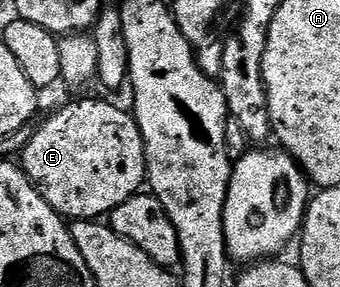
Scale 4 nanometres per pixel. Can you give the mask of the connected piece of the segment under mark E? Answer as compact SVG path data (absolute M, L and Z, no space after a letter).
M76 101L73 105L68 105L65 109L60 109L37 133L33 132L28 138L28 146L22 151L22 168L24 174L32 180L36 190L50 203L54 212L59 213L65 219L100 219L111 214L113 209L117 209L126 199L133 196L145 184L146 181L146 155L144 154L144 140L140 134L140 128L136 122L135 116L124 109L119 109L116 105L111 105L108 101Z

